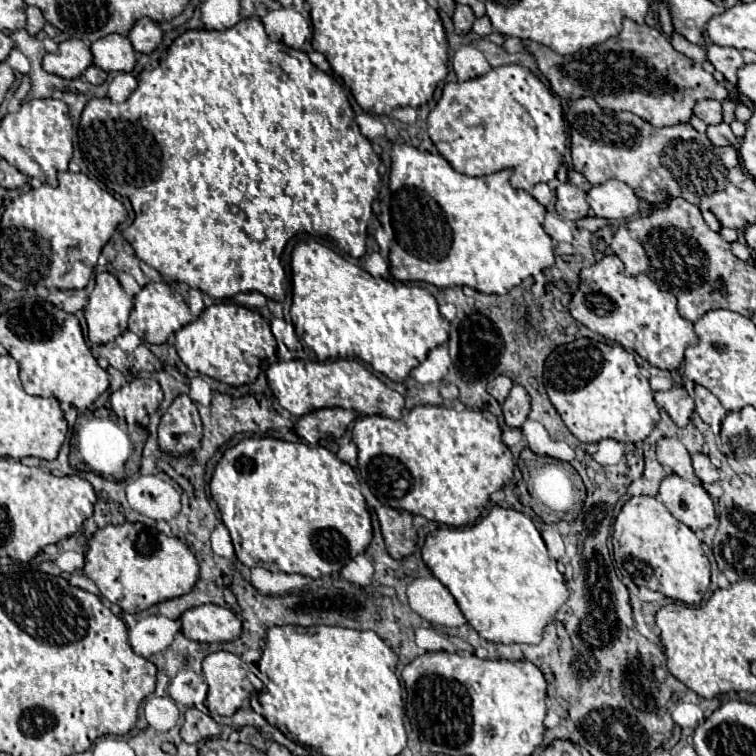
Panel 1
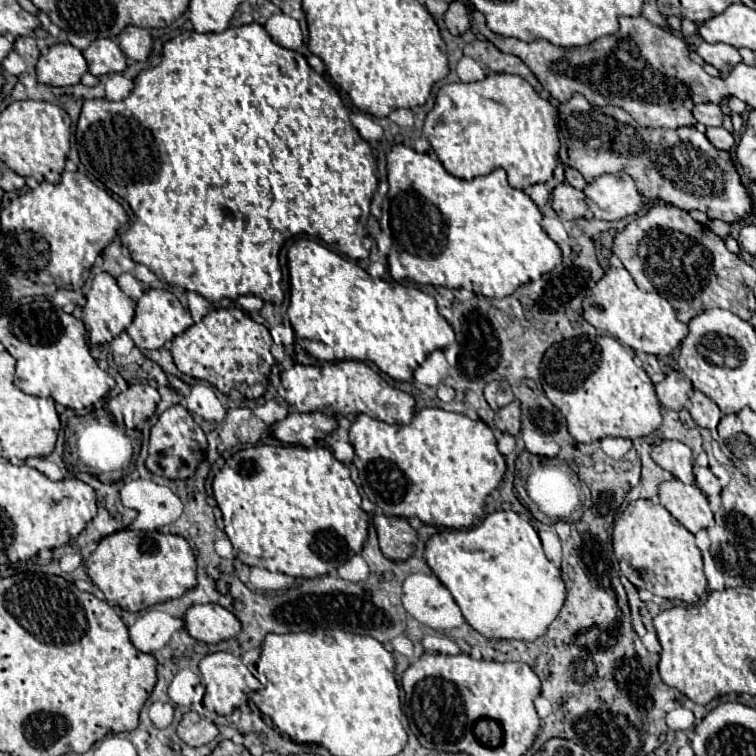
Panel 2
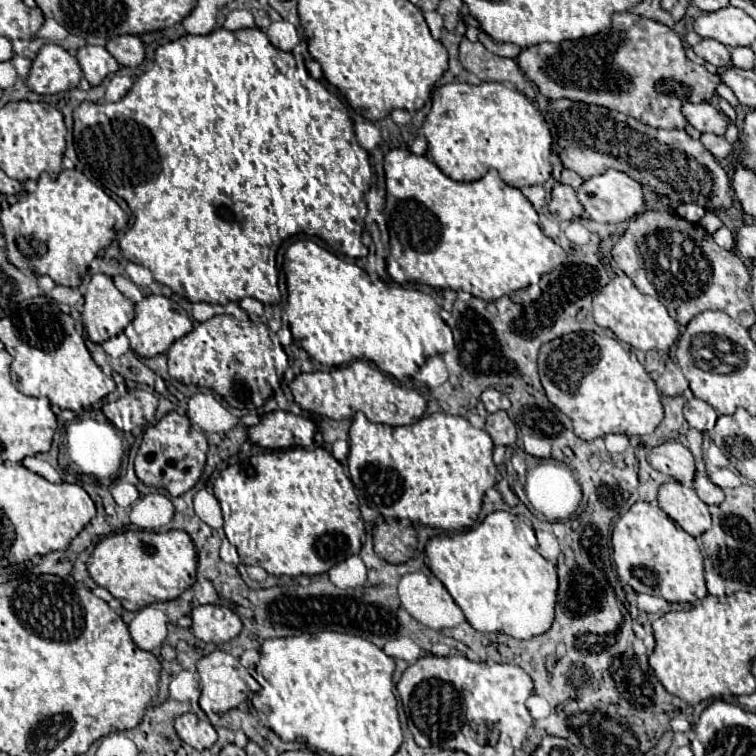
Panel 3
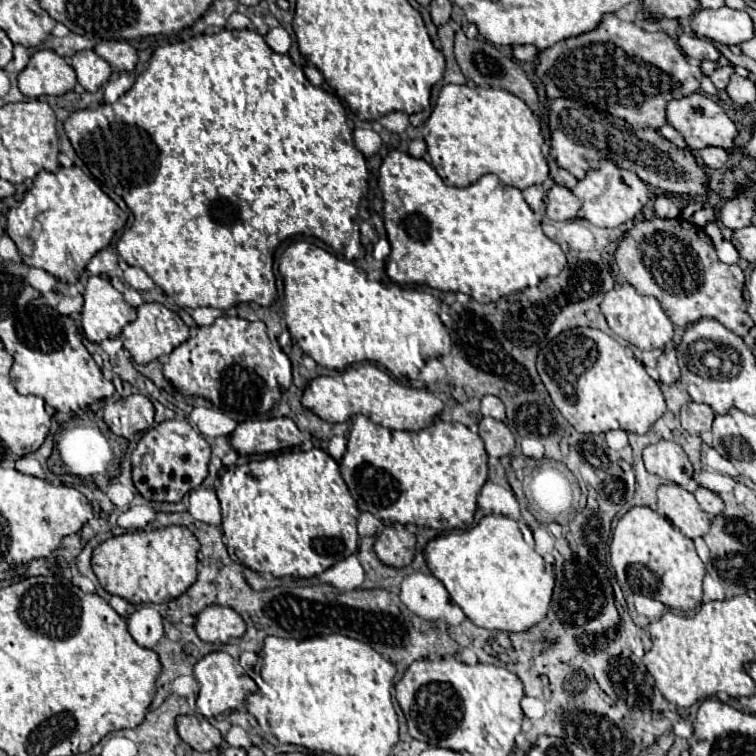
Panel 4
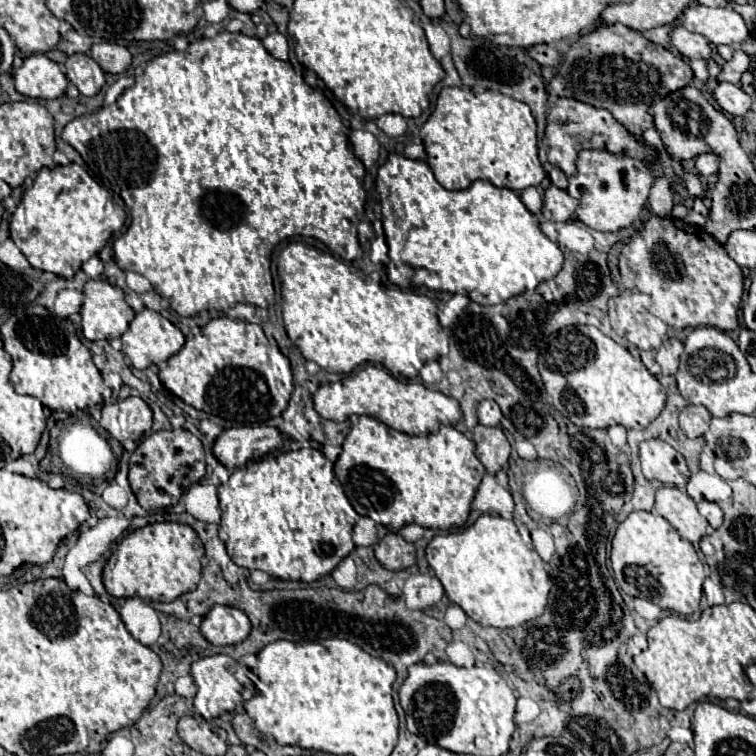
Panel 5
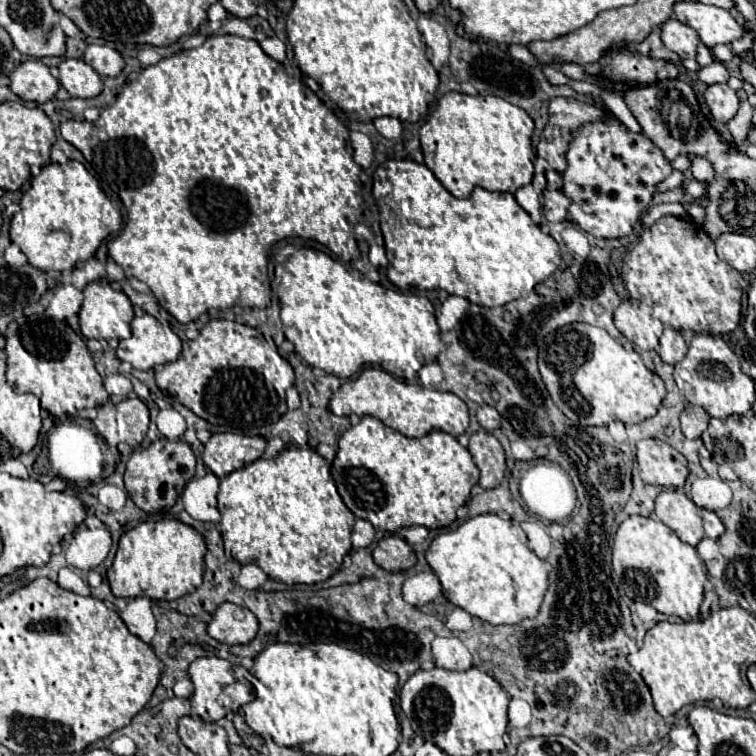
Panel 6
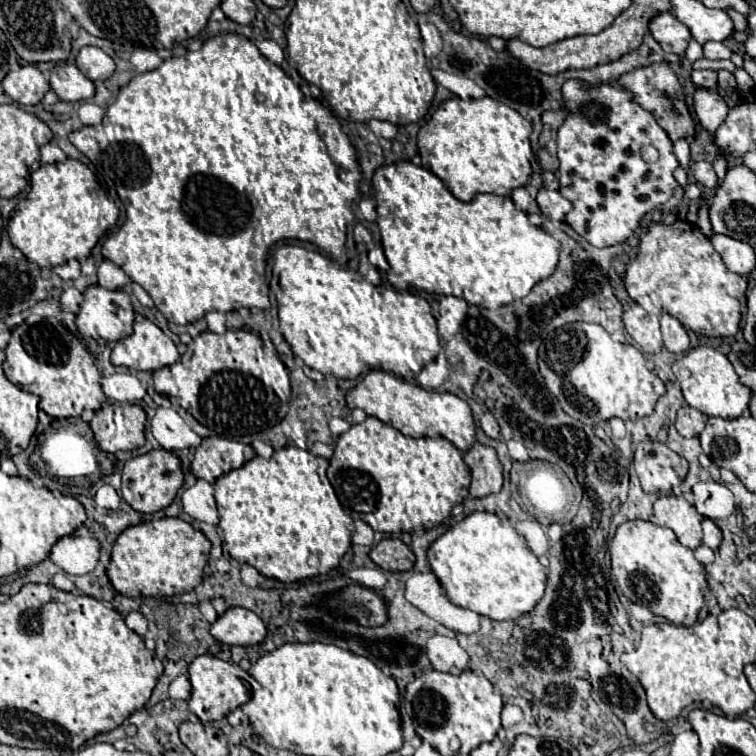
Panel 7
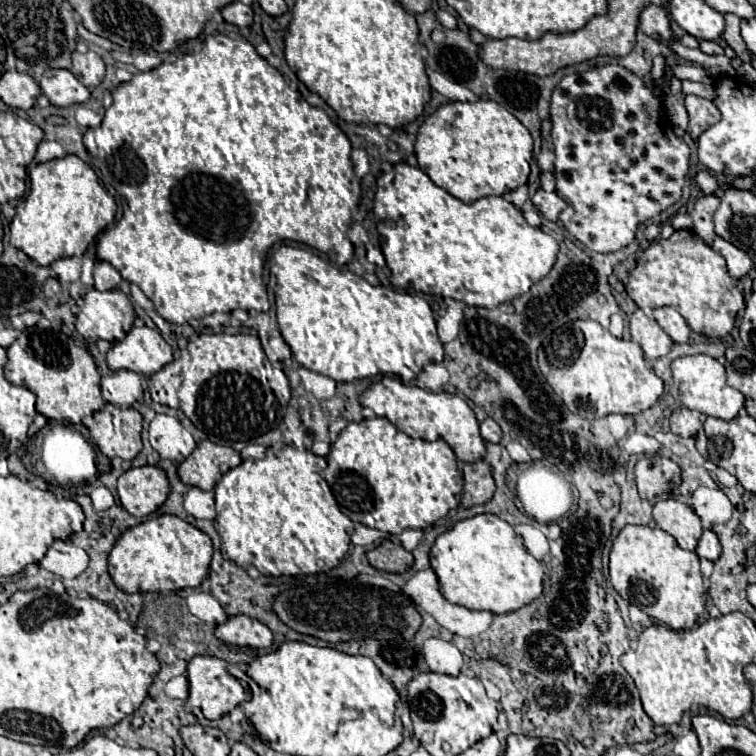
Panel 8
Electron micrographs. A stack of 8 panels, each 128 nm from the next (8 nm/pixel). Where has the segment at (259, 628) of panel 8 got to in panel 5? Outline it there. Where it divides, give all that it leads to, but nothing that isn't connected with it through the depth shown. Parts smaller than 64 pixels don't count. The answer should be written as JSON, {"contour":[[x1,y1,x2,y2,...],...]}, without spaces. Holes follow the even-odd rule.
{"contour":[[212,606,210,612,202,618,200,624,202,636,216,644,216,646,226,646,226,644,240,644,248,632,250,632,250,620,248,616,232,606]]}

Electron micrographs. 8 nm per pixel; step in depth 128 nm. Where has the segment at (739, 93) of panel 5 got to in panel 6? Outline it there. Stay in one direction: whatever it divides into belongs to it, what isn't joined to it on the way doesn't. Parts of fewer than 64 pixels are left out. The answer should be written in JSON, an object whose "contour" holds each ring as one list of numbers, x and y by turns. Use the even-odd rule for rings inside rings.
{"contour":[[728,84,708,86,704,92,704,100,718,122,728,122,730,118,734,118,740,106,736,92]]}

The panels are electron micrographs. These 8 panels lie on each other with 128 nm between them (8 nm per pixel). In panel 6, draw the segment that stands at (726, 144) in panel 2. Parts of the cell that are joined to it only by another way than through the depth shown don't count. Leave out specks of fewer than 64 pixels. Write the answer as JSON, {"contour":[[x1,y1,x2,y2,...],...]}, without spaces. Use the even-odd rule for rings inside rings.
{"contour":[[694,156,692,166,690,166,690,172,692,172,692,176,694,176,698,182,704,182,704,184,708,184,708,182,714,178,714,168,712,168,712,164,710,164,706,158,702,158,702,156]]}

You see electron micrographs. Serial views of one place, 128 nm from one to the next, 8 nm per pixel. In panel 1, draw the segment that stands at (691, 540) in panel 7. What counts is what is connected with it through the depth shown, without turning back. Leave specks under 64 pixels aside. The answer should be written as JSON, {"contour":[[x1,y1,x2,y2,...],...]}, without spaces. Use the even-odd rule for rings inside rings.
{"contour":[[670,474,662,480,658,498,666,504,674,518,692,530,704,530,716,518,710,494,700,484,684,480,678,474]]}

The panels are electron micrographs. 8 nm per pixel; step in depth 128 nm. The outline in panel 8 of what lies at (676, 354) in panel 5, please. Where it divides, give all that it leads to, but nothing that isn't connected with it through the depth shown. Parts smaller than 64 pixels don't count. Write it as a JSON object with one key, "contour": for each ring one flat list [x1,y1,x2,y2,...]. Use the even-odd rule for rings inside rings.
{"contour":[[656,308,654,310,654,318,658,320,660,328,672,338,674,344,686,344,688,336,690,336,690,326,686,324,686,320,674,310,674,308]]}

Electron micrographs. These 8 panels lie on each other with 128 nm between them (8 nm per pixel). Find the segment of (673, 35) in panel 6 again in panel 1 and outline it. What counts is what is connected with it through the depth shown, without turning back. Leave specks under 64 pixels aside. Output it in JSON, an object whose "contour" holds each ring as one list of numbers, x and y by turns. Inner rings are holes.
{"contour":[[710,44,706,48,708,52,708,60,712,62,712,66,724,74,724,78,732,84,732,86,738,86,738,68,744,66,744,60,742,60,742,54,740,50,736,48,724,48,724,46,716,46,716,44]]}

